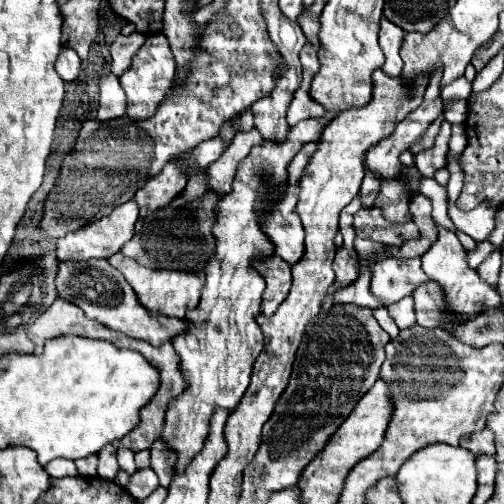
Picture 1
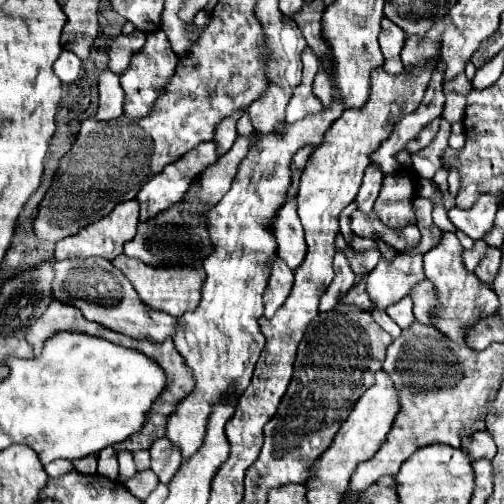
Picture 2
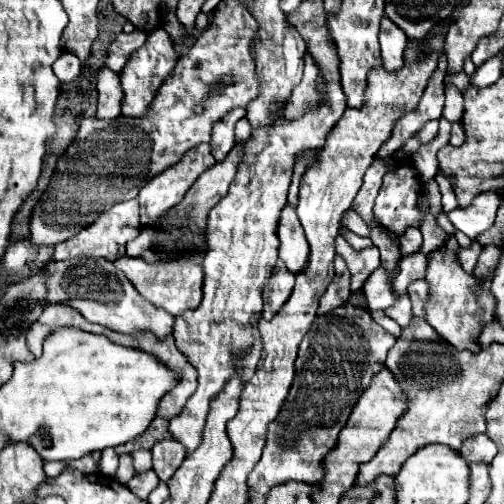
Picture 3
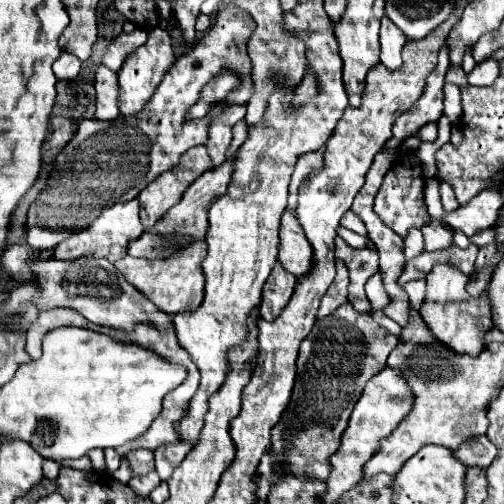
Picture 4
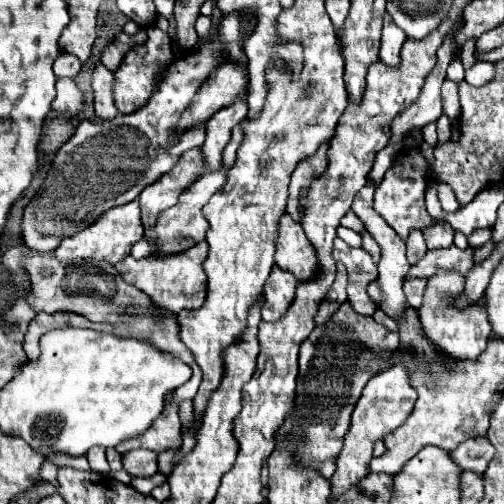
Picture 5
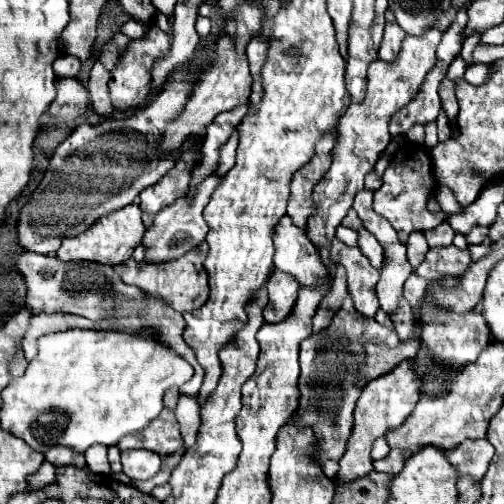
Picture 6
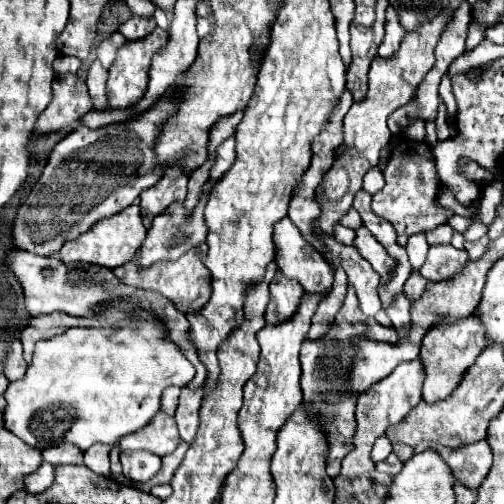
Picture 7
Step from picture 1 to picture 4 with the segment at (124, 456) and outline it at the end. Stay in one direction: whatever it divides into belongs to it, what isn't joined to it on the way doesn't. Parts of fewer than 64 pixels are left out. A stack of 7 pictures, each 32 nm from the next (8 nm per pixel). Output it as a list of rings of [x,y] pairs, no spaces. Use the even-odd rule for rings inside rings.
[[[125,457],[122,459],[122,462],[118,470],[113,472],[111,476],[112,478],[118,480],[119,482],[122,482],[123,484],[127,484],[129,480],[132,478],[132,473],[130,472],[128,462]]]

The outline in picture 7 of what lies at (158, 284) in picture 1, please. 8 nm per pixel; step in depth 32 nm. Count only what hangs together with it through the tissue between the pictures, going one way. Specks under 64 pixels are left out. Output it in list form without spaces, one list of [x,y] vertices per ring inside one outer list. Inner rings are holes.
[[[200,244],[198,248],[192,248],[190,252],[182,254],[182,258],[178,258],[174,262],[160,260],[160,262],[156,262],[150,268],[136,268],[136,266],[130,264],[130,266],[116,268],[114,272],[124,284],[130,284],[134,288],[160,292],[162,296],[172,300],[180,312],[198,312],[200,308],[204,308],[204,304],[208,302],[208,296],[212,294],[212,286],[210,286],[212,276],[208,276],[208,270],[204,268],[204,262],[202,262],[206,250],[208,250],[208,246]]]

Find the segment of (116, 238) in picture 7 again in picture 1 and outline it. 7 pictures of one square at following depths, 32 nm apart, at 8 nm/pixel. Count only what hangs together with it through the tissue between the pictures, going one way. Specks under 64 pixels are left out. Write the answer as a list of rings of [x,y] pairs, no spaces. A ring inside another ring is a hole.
[[[128,200],[116,206],[106,218],[92,222],[88,226],[78,228],[76,232],[66,234],[56,242],[56,258],[58,260],[88,260],[88,258],[110,258],[134,236],[134,224],[138,220],[138,206],[134,200]]]

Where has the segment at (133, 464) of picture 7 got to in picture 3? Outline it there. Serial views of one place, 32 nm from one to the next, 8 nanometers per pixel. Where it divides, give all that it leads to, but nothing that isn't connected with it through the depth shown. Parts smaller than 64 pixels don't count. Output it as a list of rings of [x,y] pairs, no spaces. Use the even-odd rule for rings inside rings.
[[[136,450],[136,452],[132,452],[130,456],[132,456],[132,462],[134,462],[134,470],[136,470],[136,474],[142,474],[142,472],[152,470],[150,450]]]

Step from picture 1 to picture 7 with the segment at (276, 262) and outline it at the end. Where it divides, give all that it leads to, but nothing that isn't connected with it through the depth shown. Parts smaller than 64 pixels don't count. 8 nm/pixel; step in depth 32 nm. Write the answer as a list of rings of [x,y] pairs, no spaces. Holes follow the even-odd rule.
[[[278,276],[278,280],[270,284],[269,290],[270,302],[266,309],[266,324],[282,324],[284,320],[290,320],[296,308],[300,306],[304,288],[300,288],[296,280]]]

